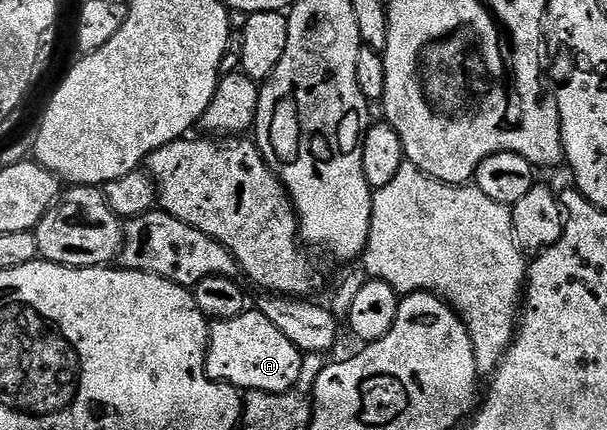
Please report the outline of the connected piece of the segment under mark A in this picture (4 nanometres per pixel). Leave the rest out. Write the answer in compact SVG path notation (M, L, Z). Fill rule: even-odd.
M247 309L239 317L219 319L210 326L205 372L216 383L229 383L245 393L283 393L293 391L301 383L302 356L303 352L291 345L291 341L287 341L261 311Z

